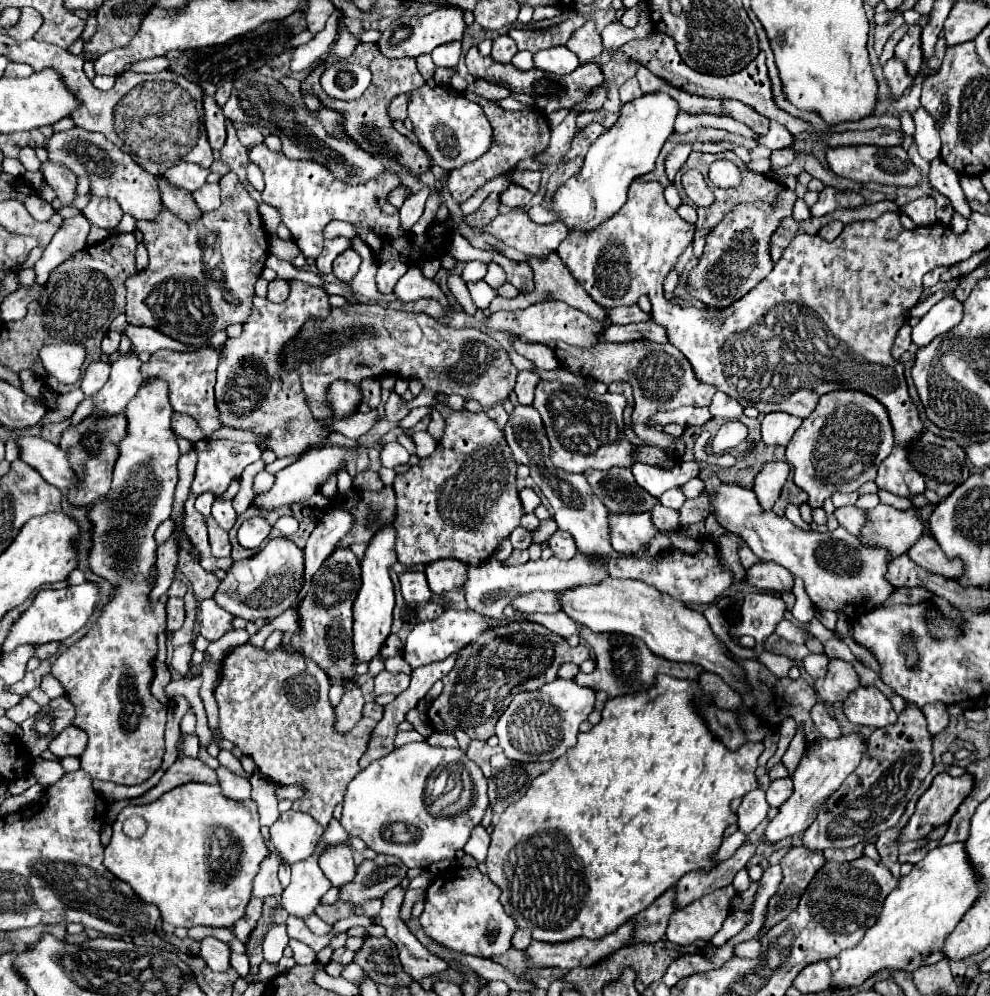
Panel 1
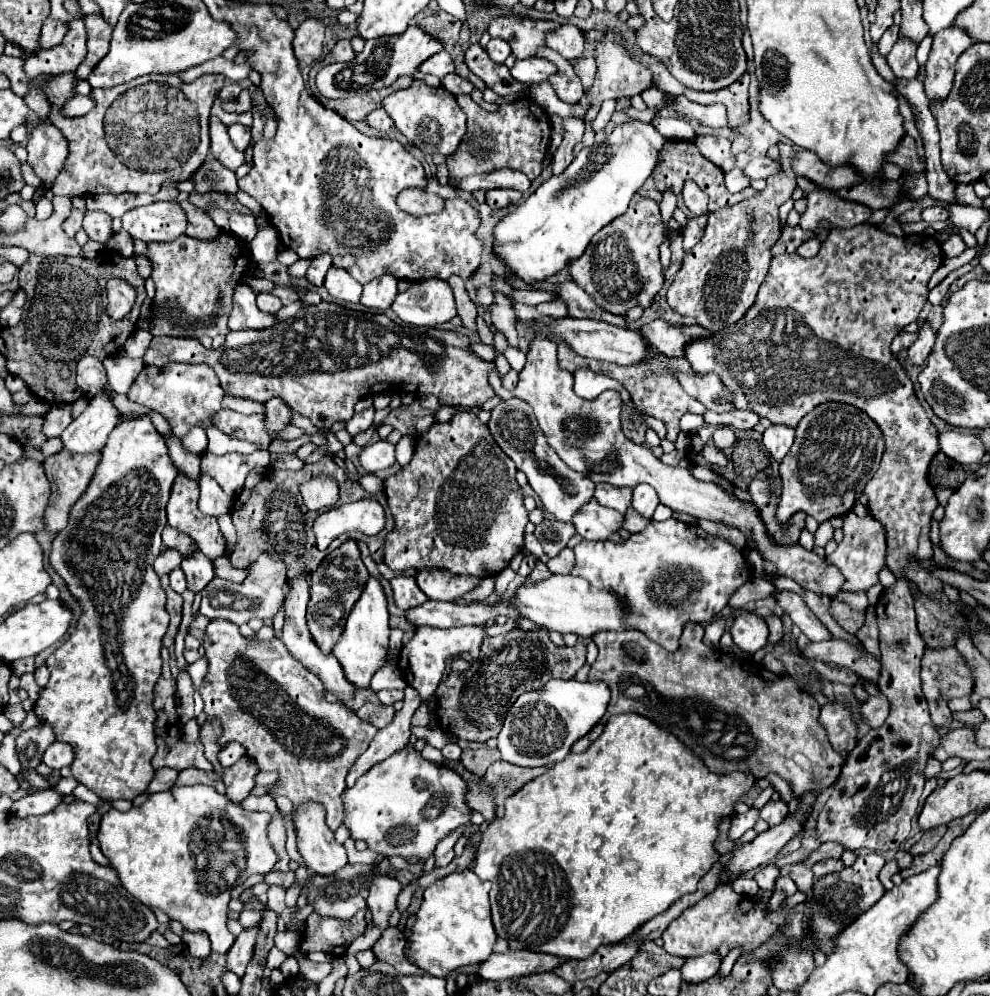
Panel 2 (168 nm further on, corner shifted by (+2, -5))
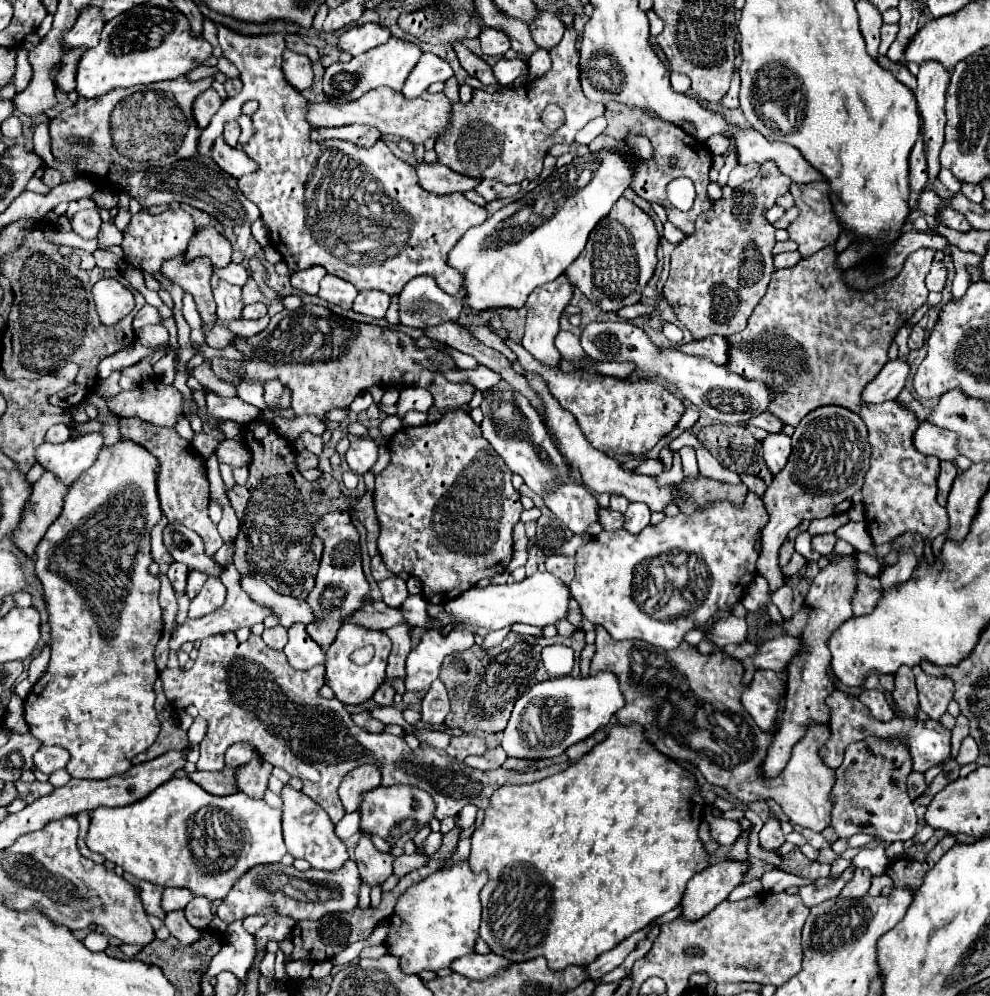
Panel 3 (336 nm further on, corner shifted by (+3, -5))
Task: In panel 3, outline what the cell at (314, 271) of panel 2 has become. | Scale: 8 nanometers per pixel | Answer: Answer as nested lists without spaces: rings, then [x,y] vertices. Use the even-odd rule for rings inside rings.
[[[312,267],[308,271],[300,271],[296,275],[290,277],[290,283],[294,289],[302,291],[302,293],[308,293],[308,295],[316,295],[318,293],[318,283],[320,279],[326,275],[324,267]]]

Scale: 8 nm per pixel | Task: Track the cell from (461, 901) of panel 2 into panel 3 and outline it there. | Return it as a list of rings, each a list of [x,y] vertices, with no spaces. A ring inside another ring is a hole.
[[[458,861],[428,875],[420,883],[414,883],[398,897],[384,945],[388,947],[388,955],[396,955],[400,959],[404,973],[416,975],[420,971],[442,969],[448,967],[452,959],[474,953],[482,911],[478,893],[486,881],[486,871],[474,873],[466,861]]]

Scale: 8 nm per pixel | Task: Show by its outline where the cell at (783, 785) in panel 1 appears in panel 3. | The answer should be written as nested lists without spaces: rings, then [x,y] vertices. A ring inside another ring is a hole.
[[[770,819],[768,823],[764,823],[758,837],[760,837],[760,847],[766,849],[766,851],[778,851],[786,841],[778,819]]]

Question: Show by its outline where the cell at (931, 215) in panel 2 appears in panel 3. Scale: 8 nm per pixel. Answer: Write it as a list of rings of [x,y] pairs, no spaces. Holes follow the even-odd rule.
[[[948,207],[948,209],[944,209],[944,211],[940,213],[938,221],[946,223],[950,229],[956,229],[956,231],[962,231],[962,233],[966,233],[966,231],[970,231],[970,229],[972,229],[972,225],[968,223],[968,219],[966,219],[962,213],[958,213],[958,211],[950,209],[950,207]]]

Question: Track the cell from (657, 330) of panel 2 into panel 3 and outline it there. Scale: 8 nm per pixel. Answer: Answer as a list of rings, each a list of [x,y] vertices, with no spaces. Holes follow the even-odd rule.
[[[712,335],[708,339],[702,341],[692,341],[688,345],[680,347],[684,353],[688,355],[698,355],[698,357],[708,357],[710,361],[714,361],[716,365],[726,365],[730,359],[730,343],[728,339],[720,337],[720,335]]]

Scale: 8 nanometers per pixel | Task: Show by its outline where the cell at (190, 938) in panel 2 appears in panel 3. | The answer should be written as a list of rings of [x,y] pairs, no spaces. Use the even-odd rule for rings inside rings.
[[[172,911],[168,913],[168,917],[164,917],[164,925],[168,927],[168,931],[182,943],[182,945],[188,945],[196,939],[200,939],[202,931],[194,929],[186,917],[184,917],[184,911]]]

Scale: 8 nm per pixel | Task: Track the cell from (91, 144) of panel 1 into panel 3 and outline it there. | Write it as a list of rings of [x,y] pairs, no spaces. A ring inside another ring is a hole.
[[[182,209],[164,211],[162,215],[148,215],[146,211],[140,211],[138,215],[132,215],[128,227],[122,231],[124,239],[122,239],[120,247],[124,249],[124,259],[134,269],[156,275],[156,273],[160,273],[160,267],[164,261],[174,259],[186,251],[188,241],[192,239],[194,231],[196,231],[194,219]]]

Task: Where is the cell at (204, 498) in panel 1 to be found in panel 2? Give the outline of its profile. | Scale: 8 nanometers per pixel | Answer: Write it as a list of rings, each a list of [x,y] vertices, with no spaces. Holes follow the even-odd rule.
[[[201,475],[199,479],[199,487],[201,487],[201,497],[199,497],[199,509],[205,515],[221,515],[221,513],[229,513],[233,499],[227,497],[221,487],[217,485],[215,479],[211,479],[209,475]]]

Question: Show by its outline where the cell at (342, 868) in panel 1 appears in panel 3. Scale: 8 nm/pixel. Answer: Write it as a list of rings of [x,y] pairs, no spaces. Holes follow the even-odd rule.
[[[284,785],[280,797],[282,797],[282,831],[288,853],[306,859],[314,869],[334,871],[336,867],[342,867],[342,863],[348,861],[348,851],[344,843],[336,837],[334,823],[328,819],[326,811],[322,807],[316,807],[316,803],[312,803],[302,791],[296,791],[288,785]]]

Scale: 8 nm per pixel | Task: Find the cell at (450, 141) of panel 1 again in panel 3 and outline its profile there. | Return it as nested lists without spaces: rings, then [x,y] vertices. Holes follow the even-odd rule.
[[[380,87],[380,91],[370,91],[368,95],[362,95],[358,101],[352,103],[332,103],[328,99],[320,103],[308,101],[306,121],[316,129],[360,123],[378,129],[382,135],[396,135],[412,143],[424,143],[428,137],[438,139],[444,133],[444,127],[448,127],[450,123],[450,115],[448,115],[450,105],[452,103],[444,93],[432,95],[424,91],[424,95],[420,95],[418,99],[400,99],[400,93]]]

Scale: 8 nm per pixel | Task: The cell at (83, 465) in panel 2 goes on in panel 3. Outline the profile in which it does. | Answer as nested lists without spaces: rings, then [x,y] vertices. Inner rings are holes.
[[[44,473],[34,485],[24,505],[24,513],[20,517],[18,527],[12,531],[12,543],[26,555],[32,557],[36,545],[44,537],[50,523],[60,515],[64,495],[68,487],[64,487],[54,475]]]

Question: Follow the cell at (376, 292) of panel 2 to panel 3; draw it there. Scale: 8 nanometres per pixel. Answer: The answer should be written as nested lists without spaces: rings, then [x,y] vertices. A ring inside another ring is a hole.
[[[362,291],[362,293],[358,293],[352,311],[362,313],[372,319],[380,319],[386,315],[388,305],[390,305],[390,299],[382,291]]]

